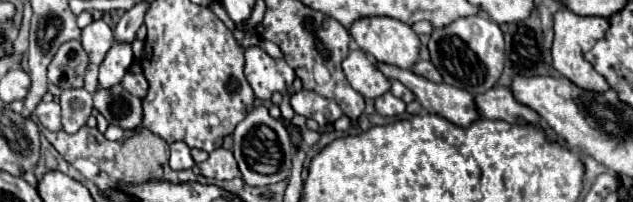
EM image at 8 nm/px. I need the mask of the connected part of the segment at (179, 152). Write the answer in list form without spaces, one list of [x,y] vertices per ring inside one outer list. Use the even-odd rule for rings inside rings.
[[[181,141],[171,143],[171,159],[169,159],[169,163],[171,163],[171,169],[191,169],[195,165],[189,147],[185,143],[181,143]]]

